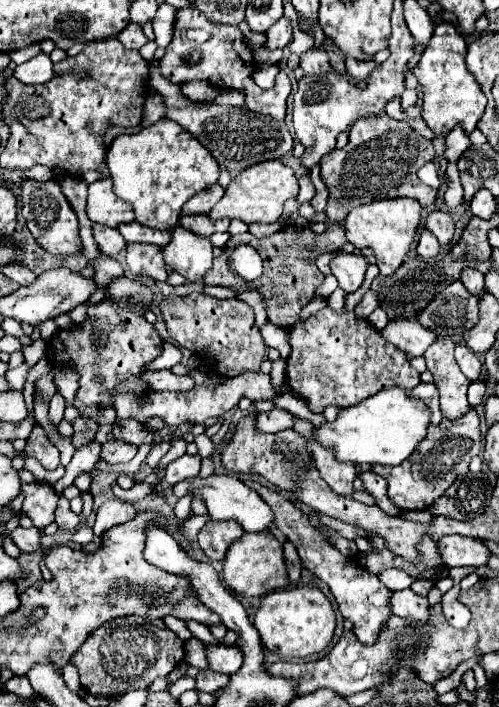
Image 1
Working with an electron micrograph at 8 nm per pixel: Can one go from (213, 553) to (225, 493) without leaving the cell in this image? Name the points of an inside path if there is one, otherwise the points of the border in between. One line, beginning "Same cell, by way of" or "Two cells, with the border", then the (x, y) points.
Two cells, with the border (211, 519), (233, 519), (235, 520), (235, 522), (238, 522), (243, 527), (243, 530), (245, 530), (246, 533)

